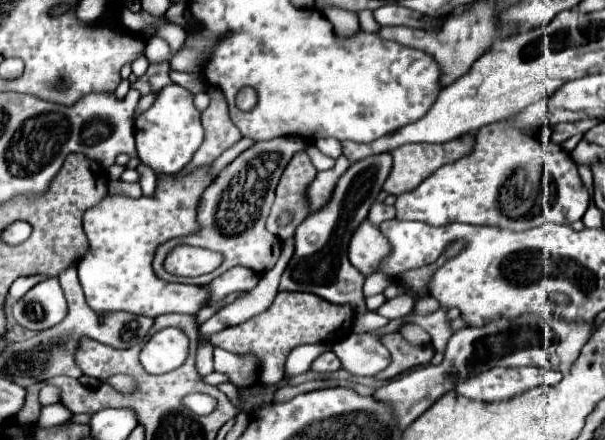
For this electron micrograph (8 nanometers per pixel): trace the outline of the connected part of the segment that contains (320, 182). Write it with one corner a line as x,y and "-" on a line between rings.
341,155
337,159
337,165
329,171
319,171
317,177
311,181
311,185
307,187
307,203
309,203
309,213
319,211
327,201
331,201
335,185
339,181
339,177
349,169
349,161

